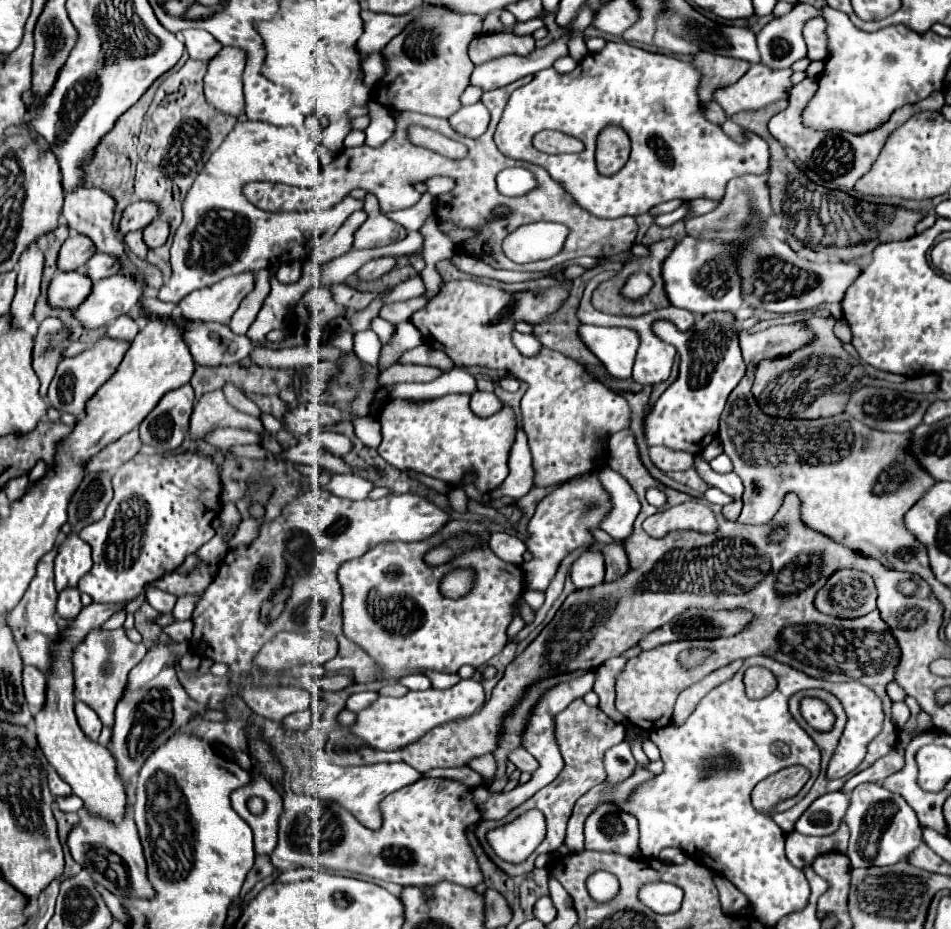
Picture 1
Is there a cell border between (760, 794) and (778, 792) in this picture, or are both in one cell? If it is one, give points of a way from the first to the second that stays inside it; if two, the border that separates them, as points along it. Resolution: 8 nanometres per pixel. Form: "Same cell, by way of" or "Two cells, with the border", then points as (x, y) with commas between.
Same cell, by way of (769, 794)

